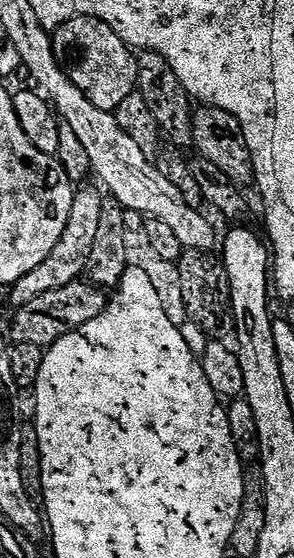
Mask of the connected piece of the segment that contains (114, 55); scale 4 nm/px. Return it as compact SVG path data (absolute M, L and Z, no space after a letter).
M74 16L54 29L51 45L63 73L97 106L97 110L114 113L125 98L136 91L139 62L136 53L105 22L92 16Z

